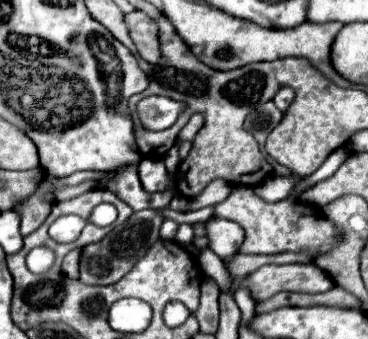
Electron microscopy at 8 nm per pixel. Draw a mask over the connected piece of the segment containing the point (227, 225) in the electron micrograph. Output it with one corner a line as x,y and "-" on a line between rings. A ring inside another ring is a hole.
210,218
206,222
206,236
210,240
210,250
220,260
236,256
240,242
244,242
244,230
240,228
240,224
224,218

